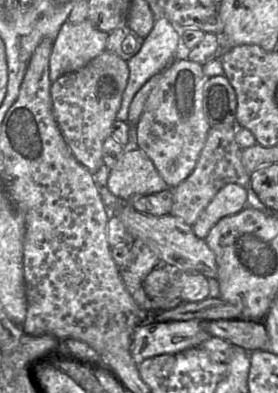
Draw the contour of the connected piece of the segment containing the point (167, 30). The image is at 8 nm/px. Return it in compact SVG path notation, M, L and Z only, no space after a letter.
M165 16L156 19L151 32L144 38L141 49L127 61L129 78L120 109L116 114L117 120L128 121L129 108L134 96L152 76L161 73L174 59L187 58L190 49L183 49L180 31Z

